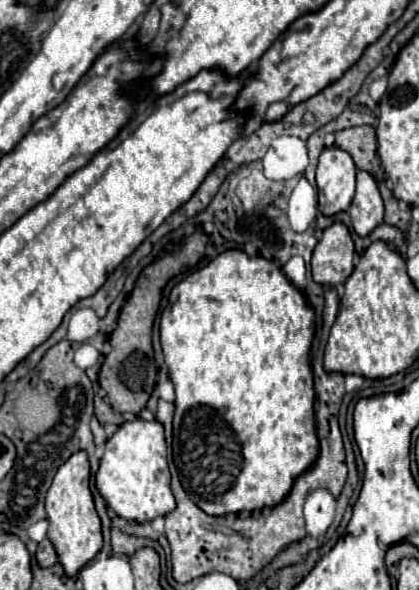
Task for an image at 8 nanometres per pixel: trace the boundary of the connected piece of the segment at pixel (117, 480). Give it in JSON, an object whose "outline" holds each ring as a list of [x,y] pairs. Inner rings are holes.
{"outline":[[[133,419],[125,421],[105,445],[99,471],[95,475],[95,487],[101,493],[107,507],[127,521],[153,521],[159,515],[167,515],[175,507],[175,497],[169,487],[171,473],[167,465],[167,445],[163,425],[159,421]]]}

